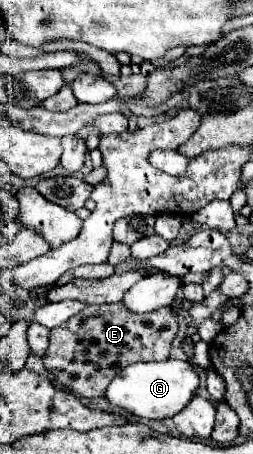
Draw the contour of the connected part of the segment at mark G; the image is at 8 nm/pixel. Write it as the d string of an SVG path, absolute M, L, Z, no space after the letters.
M168 359L162 363L134 363L124 367L110 381L110 385L104 391L104 399L110 405L120 407L136 417L166 419L166 417L174 417L176 413L182 411L182 407L188 405L188 401L196 395L198 385L200 381L190 361Z

